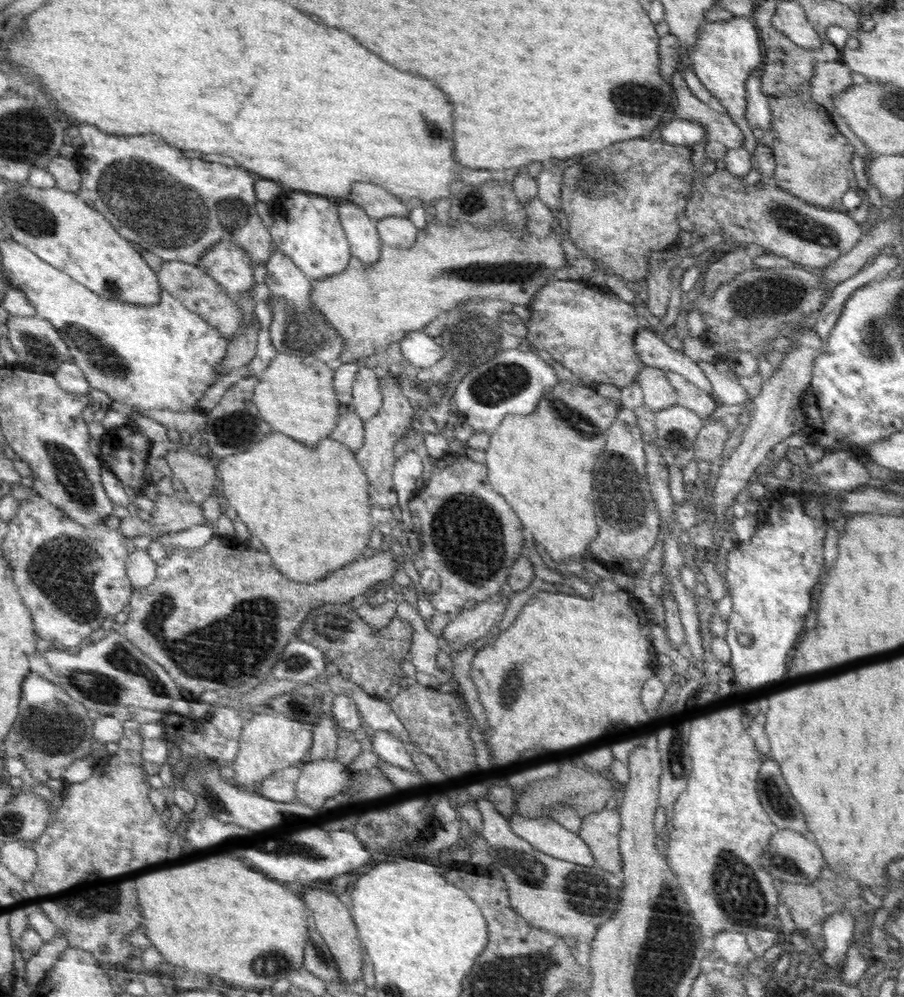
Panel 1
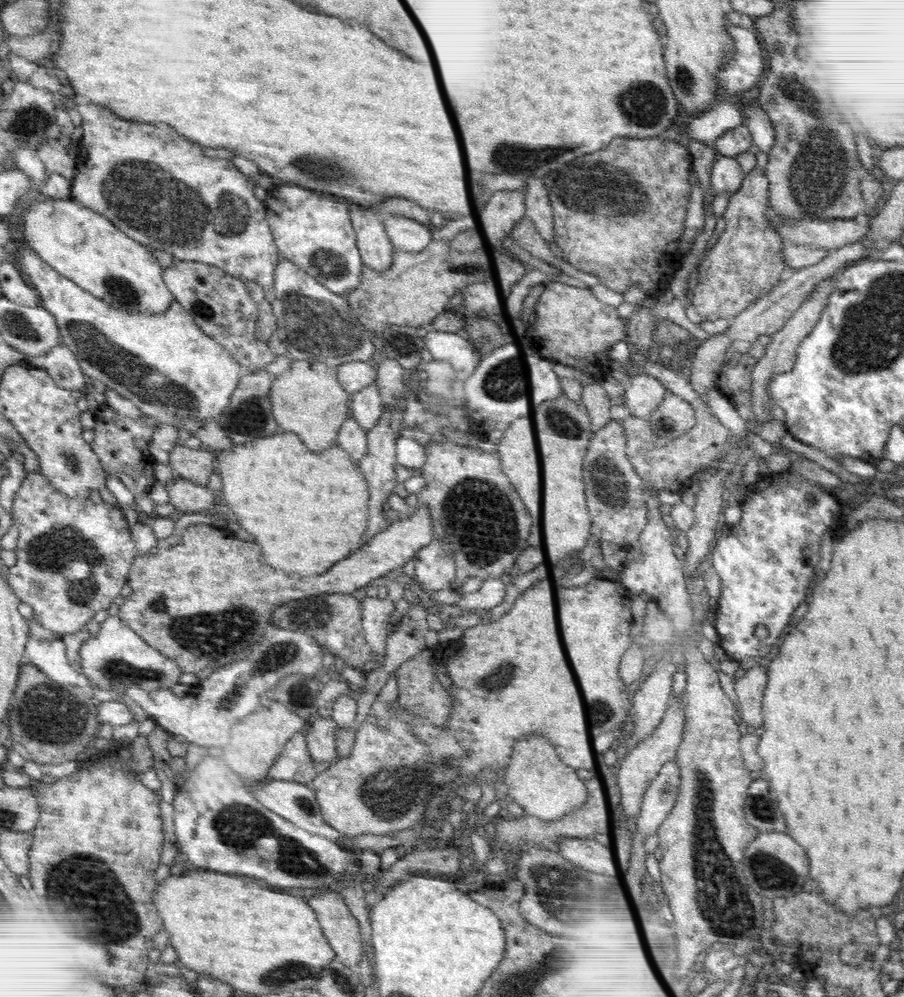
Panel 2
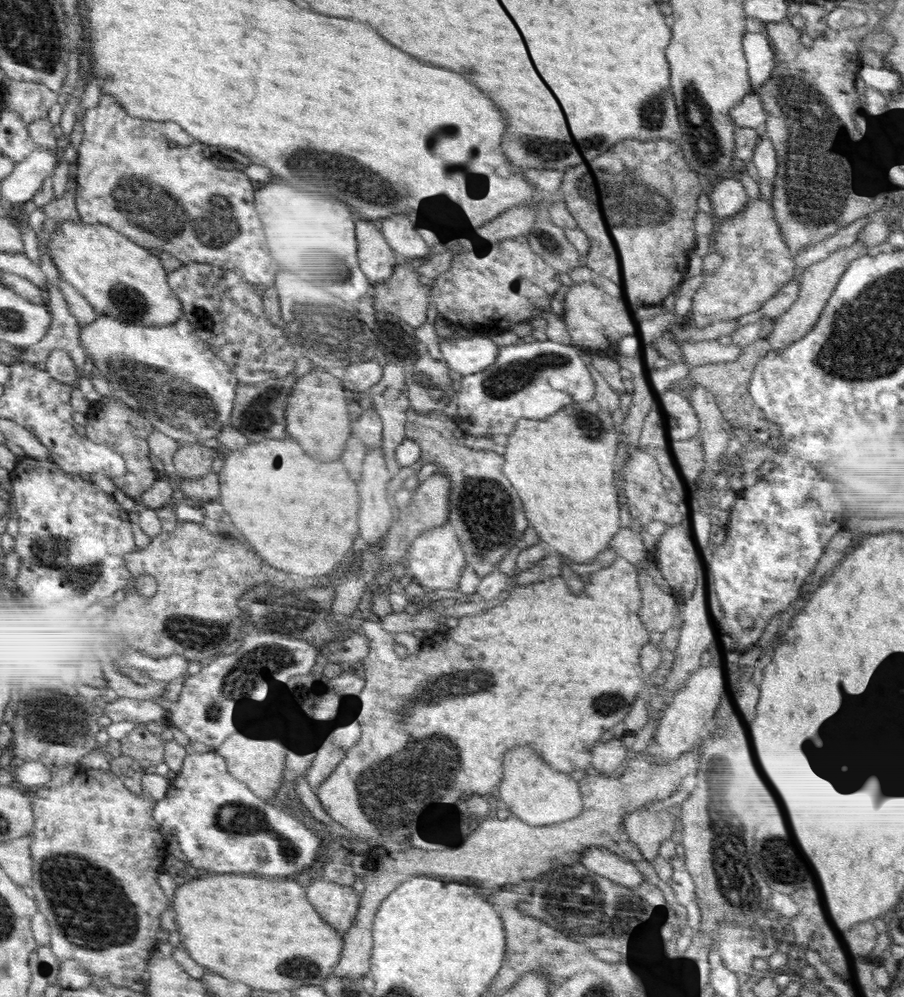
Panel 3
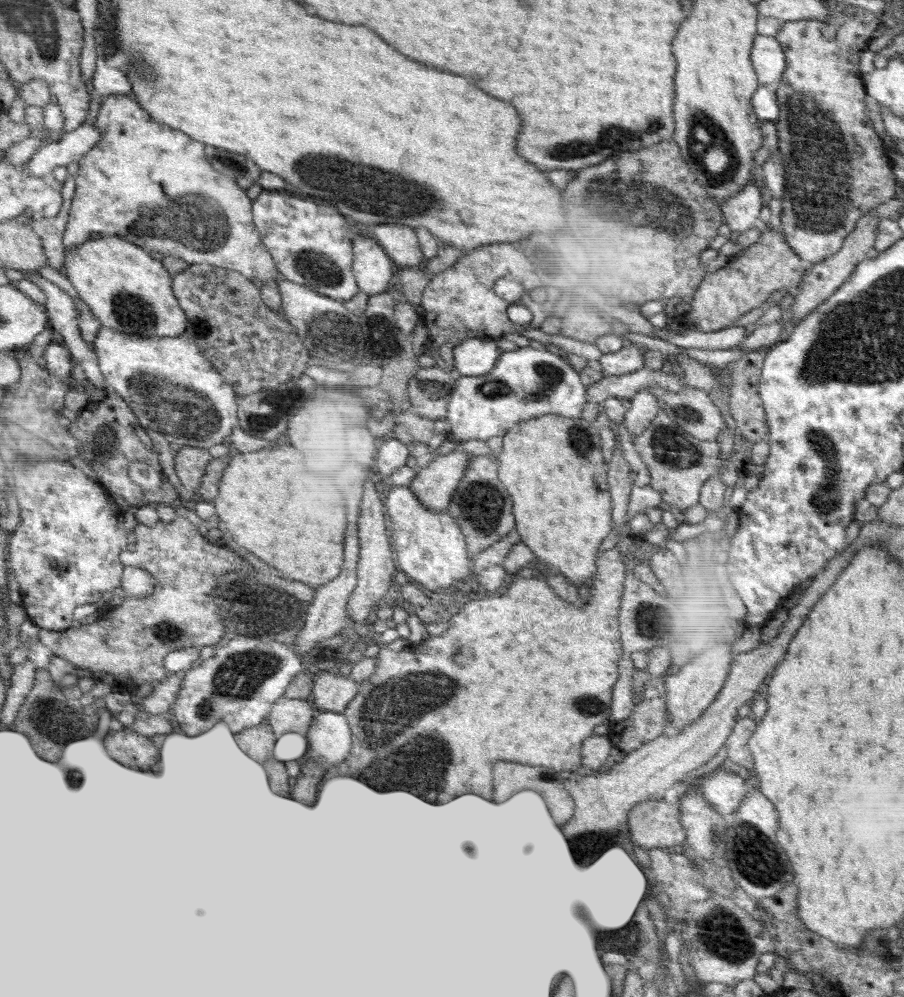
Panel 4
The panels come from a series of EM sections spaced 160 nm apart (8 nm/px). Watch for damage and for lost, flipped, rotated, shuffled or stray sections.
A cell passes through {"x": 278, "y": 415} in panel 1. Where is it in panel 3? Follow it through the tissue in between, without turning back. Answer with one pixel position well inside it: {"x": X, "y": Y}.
{"x": 316, "y": 414}

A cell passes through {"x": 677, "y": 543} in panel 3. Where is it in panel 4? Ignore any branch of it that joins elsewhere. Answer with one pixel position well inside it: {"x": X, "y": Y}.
{"x": 664, "y": 564}

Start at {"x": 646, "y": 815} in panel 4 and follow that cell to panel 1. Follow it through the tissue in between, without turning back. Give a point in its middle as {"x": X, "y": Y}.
{"x": 602, "y": 831}

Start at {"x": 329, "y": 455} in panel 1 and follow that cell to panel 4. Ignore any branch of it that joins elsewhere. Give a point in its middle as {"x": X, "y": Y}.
{"x": 296, "y": 520}

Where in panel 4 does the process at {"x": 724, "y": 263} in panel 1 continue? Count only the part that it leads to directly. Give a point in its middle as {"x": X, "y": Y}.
{"x": 747, "y": 281}

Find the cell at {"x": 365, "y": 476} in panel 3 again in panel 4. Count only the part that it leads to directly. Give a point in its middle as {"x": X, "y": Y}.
{"x": 375, "y": 570}

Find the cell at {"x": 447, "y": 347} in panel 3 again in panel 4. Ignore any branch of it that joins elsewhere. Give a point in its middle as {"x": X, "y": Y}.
{"x": 475, "y": 357}

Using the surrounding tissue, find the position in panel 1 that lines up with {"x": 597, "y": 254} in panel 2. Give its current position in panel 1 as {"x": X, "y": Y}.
{"x": 609, "y": 254}

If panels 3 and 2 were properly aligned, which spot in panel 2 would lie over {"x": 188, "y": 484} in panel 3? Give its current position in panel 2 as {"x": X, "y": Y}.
{"x": 188, "y": 484}

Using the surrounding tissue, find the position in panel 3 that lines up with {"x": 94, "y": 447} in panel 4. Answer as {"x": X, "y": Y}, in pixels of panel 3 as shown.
{"x": 96, "y": 446}

